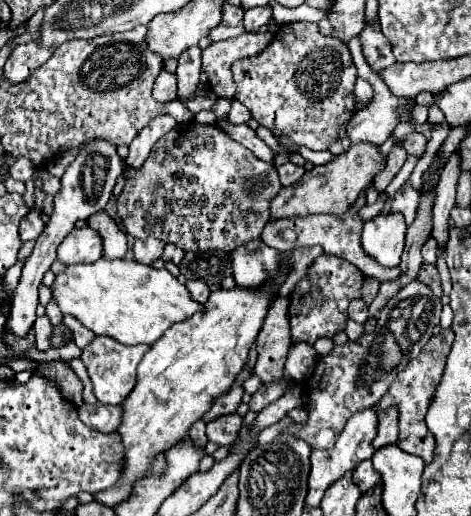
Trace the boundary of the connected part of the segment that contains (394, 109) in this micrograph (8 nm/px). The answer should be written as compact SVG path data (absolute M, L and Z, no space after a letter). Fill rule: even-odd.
M354 36L350 42L348 42L348 48L350 48L350 52L352 52L352 58L354 58L354 64L356 64L356 68L358 68L358 76L360 78L364 78L364 80L368 80L370 84L372 84L372 88L374 88L374 98L372 98L372 102L364 108L364 110L360 110L360 112L356 112L354 114L354 118L350 120L350 124L348 124L348 136L350 136L350 140L356 144L356 142L372 142L372 144L384 144L388 138L390 138L390 134L394 132L394 128L396 128L396 124L400 122L400 110L412 110L414 108L414 100L412 98L400 98L400 96L394 96L392 92L390 92L390 88L384 84L384 80L380 80L380 76L376 74L376 72L372 72L372 68L368 68L368 62L364 60L364 56L362 56L362 48L360 48L360 42L358 42L358 36Z

